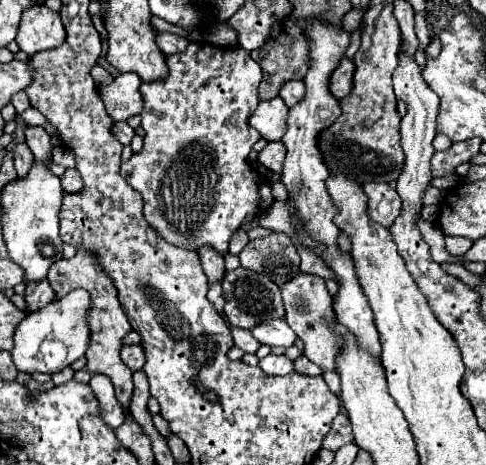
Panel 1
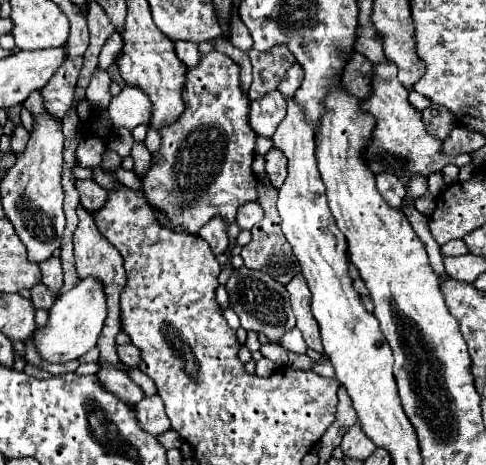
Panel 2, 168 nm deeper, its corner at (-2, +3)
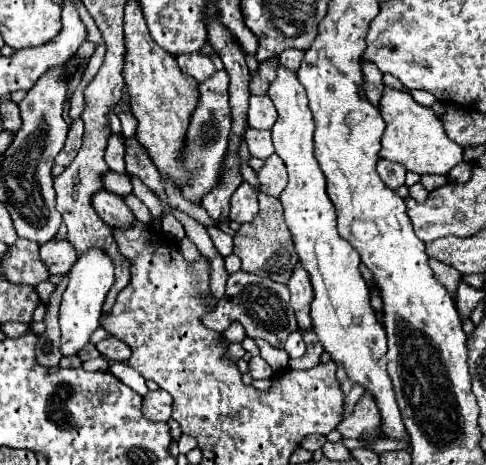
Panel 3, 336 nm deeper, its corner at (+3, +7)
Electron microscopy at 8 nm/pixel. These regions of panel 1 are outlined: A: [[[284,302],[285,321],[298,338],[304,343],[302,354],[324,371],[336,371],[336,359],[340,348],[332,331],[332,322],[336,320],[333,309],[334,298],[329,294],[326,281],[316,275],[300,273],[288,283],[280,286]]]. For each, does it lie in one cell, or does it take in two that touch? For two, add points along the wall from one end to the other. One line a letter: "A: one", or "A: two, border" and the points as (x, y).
A: one

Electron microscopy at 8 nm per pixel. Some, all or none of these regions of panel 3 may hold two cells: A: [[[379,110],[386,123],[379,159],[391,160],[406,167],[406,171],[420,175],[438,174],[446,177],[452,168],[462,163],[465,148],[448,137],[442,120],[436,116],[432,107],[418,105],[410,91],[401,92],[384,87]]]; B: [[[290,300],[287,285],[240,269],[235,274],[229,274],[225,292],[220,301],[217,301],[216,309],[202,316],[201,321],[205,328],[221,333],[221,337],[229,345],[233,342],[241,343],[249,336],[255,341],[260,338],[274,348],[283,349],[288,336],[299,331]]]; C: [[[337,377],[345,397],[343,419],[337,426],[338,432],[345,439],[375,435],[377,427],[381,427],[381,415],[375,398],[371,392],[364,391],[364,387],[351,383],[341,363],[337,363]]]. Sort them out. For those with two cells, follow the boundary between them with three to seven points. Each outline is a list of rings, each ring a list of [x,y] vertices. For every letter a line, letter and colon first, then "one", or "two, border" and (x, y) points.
A: one
B: two, border (221, 333), (234, 321), (237, 321), (242, 326), (246, 336)
C: two, border (364, 391), (349, 414), (343, 417)

